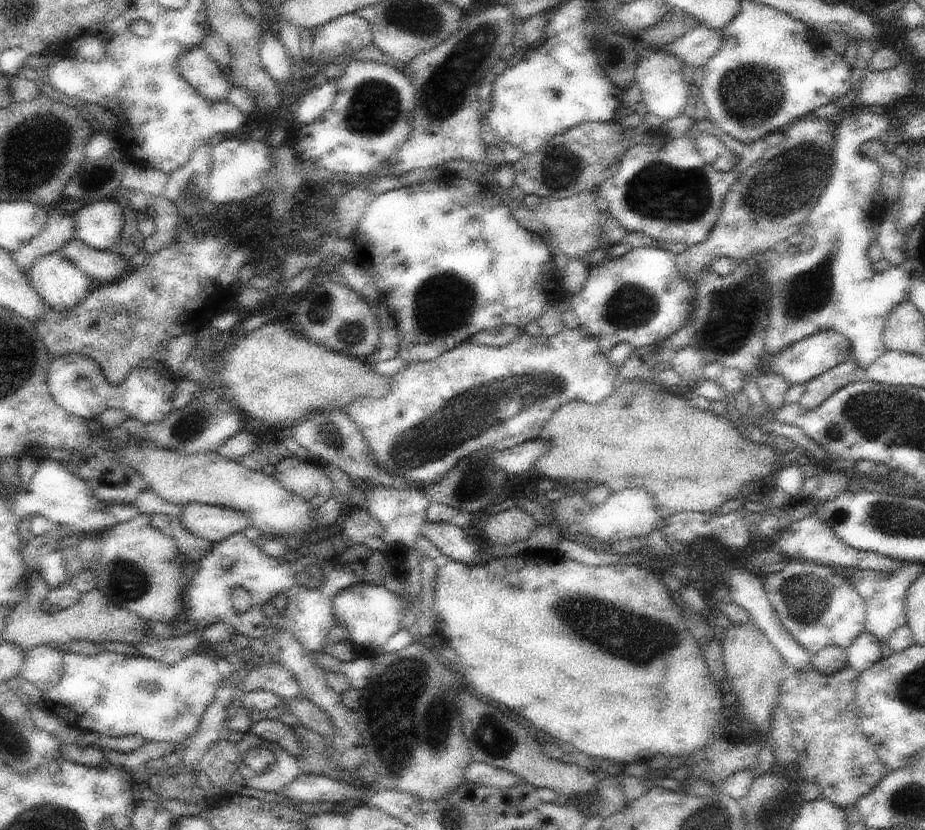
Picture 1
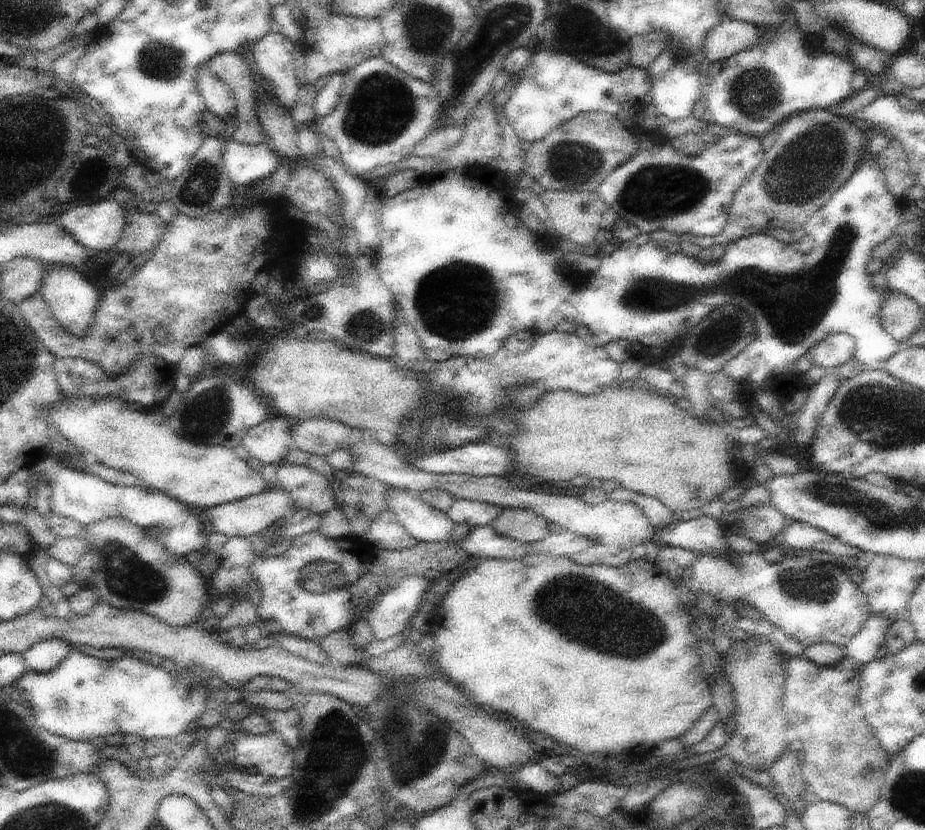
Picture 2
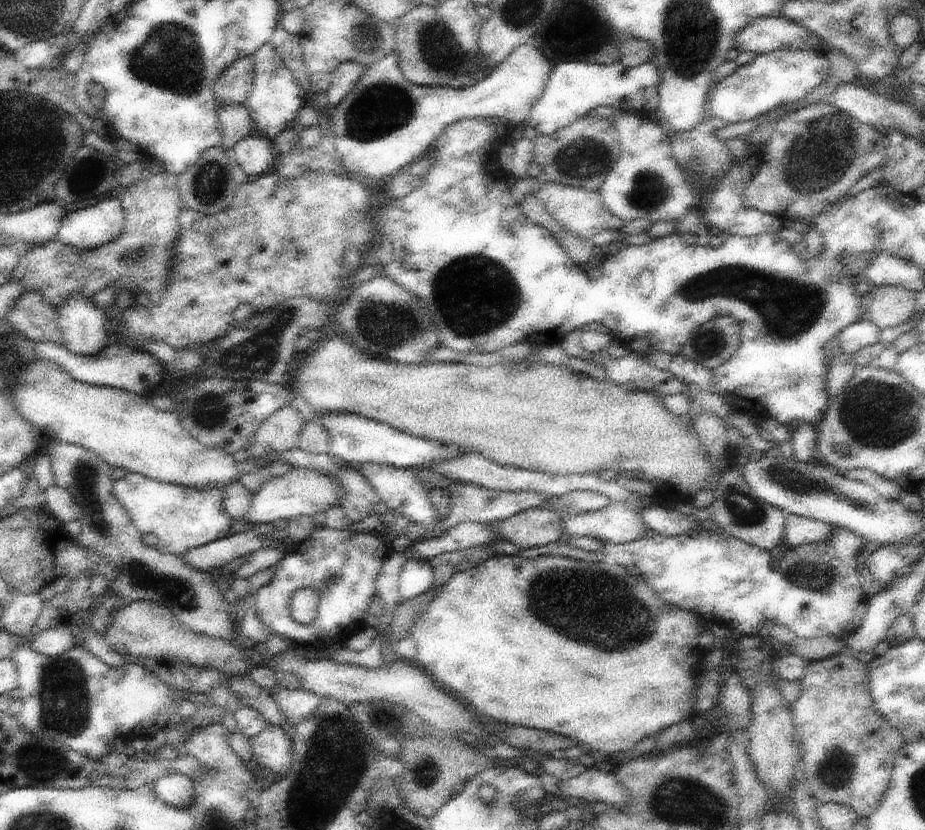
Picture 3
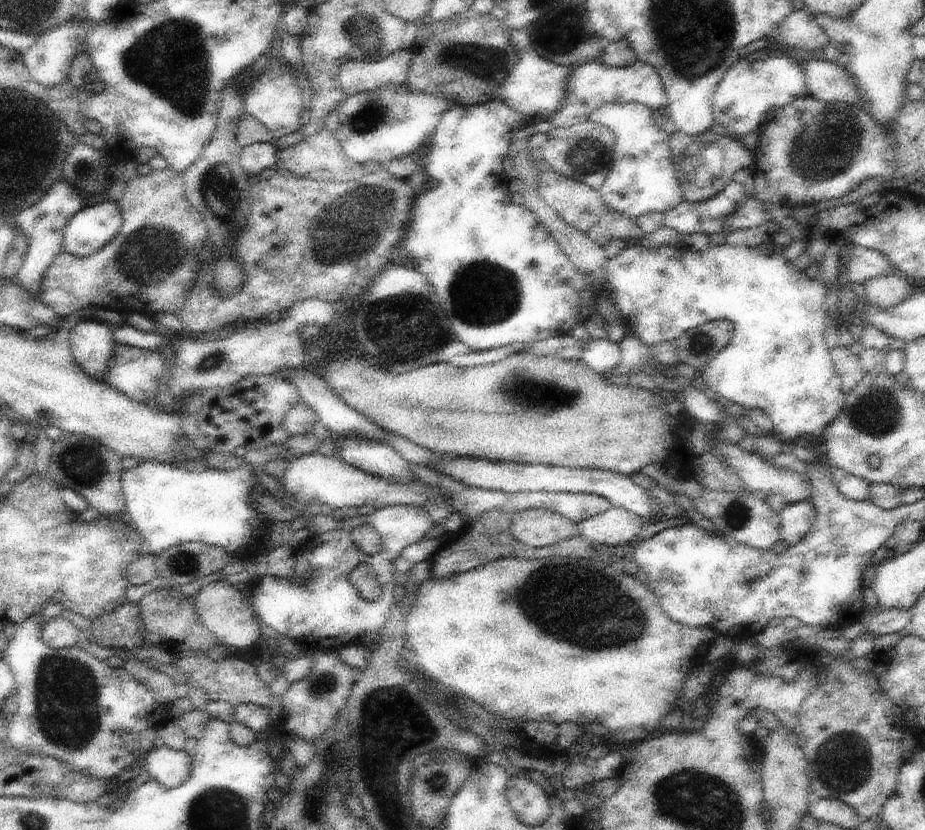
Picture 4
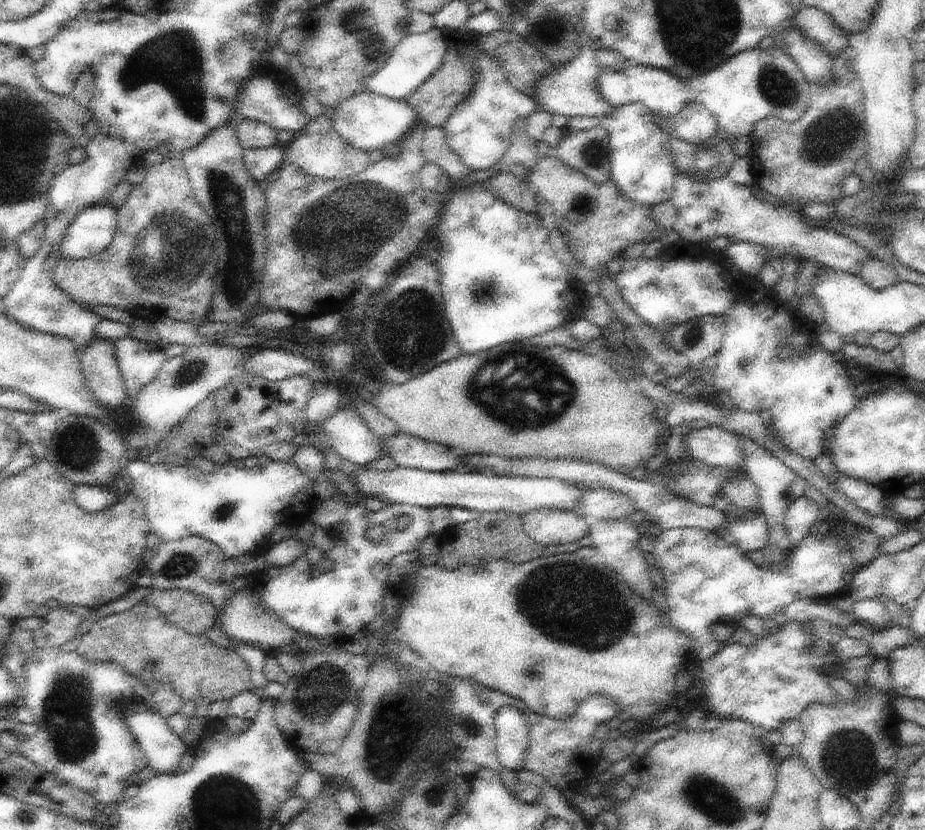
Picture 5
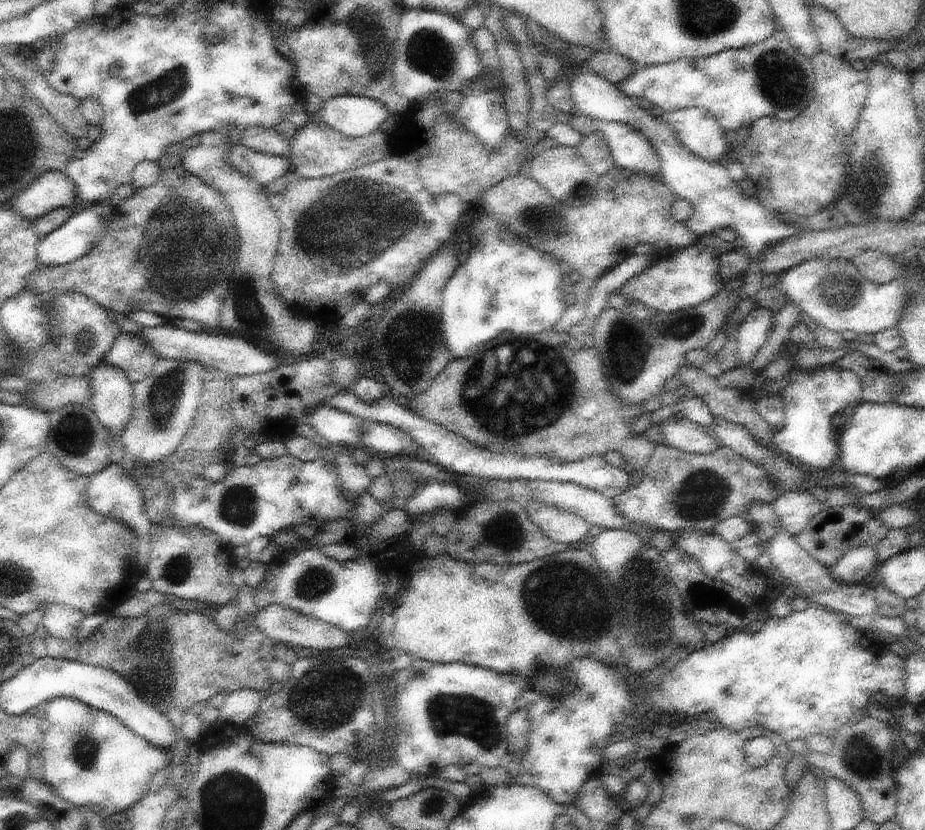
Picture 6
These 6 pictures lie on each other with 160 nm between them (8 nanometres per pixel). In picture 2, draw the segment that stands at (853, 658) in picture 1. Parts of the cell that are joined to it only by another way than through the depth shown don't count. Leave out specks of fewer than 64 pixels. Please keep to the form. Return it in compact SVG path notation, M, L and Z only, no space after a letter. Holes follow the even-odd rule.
M871 614L858 634L845 646L846 656L855 658L862 666L872 662L883 647L886 633L894 621L883 614Z

